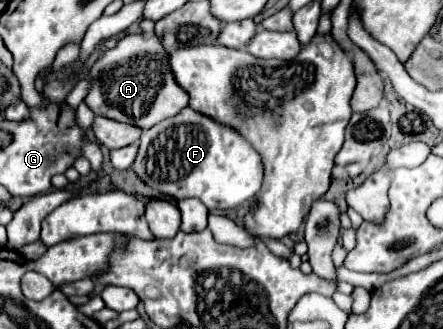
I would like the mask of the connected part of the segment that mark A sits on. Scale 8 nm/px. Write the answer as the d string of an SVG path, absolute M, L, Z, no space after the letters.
M126 34L124 38L118 40L116 48L106 50L90 68L88 68L88 78L92 80L92 86L88 90L86 96L86 104L88 108L96 114L96 116L104 116L104 118L112 118L112 120L120 120L126 124L134 124L140 128L152 128L154 124L178 114L182 108L188 106L188 94L186 90L180 88L180 84L176 82L176 78L172 78L172 70L170 70L170 62L168 62L170 54L168 50L164 50L160 38L156 38L156 34Z

